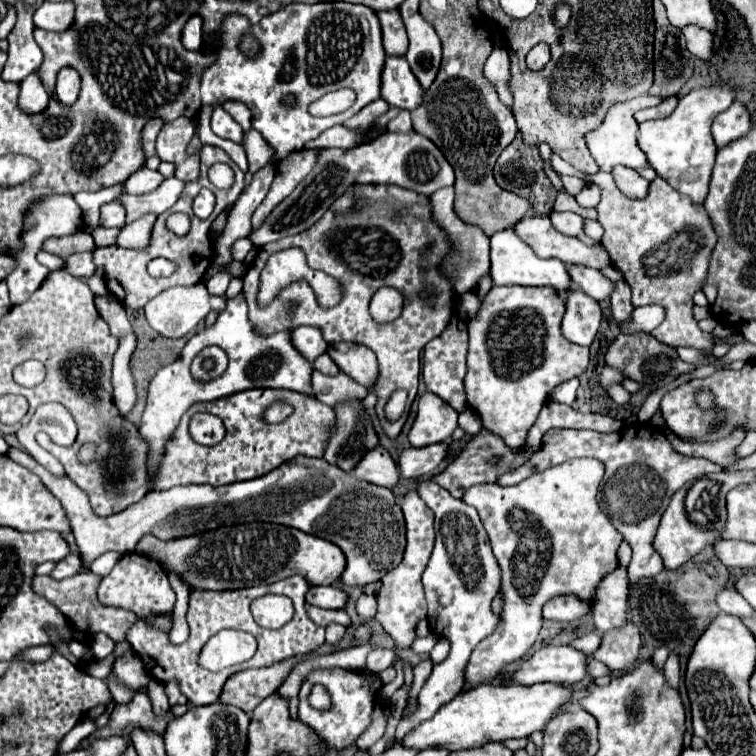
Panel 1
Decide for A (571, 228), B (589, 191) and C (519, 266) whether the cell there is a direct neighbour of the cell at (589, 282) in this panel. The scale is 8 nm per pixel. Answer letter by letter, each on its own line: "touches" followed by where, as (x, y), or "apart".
A: apart
B: apart
C: touches (568, 274)

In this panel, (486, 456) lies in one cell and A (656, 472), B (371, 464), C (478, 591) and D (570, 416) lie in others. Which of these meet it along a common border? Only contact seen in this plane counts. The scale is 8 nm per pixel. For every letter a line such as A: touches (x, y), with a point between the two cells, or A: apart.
A: touches (514, 469)
B: apart
C: touches (445, 489)
D: touches (528, 448)

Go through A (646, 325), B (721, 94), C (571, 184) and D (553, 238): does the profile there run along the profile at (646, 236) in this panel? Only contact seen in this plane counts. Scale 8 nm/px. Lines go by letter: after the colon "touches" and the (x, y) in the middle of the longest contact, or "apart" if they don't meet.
A: touches (657, 305)
B: touches (678, 191)
C: touches (572, 175)
D: touches (606, 251)

